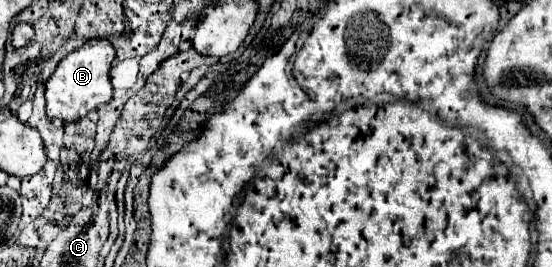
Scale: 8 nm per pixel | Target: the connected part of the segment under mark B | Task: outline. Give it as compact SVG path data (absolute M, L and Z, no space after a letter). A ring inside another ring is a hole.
M91 39L81 49L67 55L47 81L47 117L51 121L59 119L63 123L79 121L89 111L97 109L103 103L109 103L113 97L113 87L109 81L109 71L115 61L115 49L107 39Z

